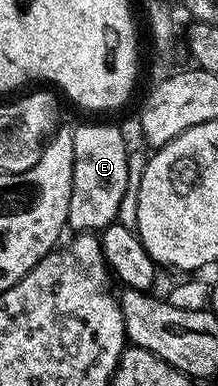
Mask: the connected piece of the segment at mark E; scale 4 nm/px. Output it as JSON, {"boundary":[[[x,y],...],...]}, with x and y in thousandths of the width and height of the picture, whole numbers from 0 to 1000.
{"boundary":[[[390,319],[376,329],[330,332],[335,373],[335,477],[317,523],[312,585],[353,604],[459,604],[528,575],[546,531],[587,495],[587,407],[596,376],[573,373],[573,350],[537,329],[495,329],[482,319]]]}

